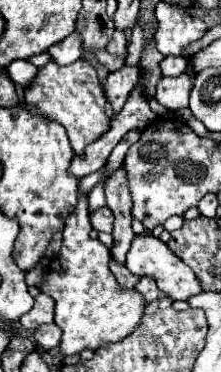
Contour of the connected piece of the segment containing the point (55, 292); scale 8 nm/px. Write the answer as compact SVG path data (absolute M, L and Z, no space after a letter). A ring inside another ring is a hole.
M79 191L79 203L73 215L67 219L63 229L63 247L59 257L49 265L43 285L39 289L55 299L55 323L63 329L61 355L79 355L85 349L97 351L107 343L125 339L141 321L143 299L135 289L121 289L109 271L109 249L99 241L91 239L91 223L87 211L87 197Z

